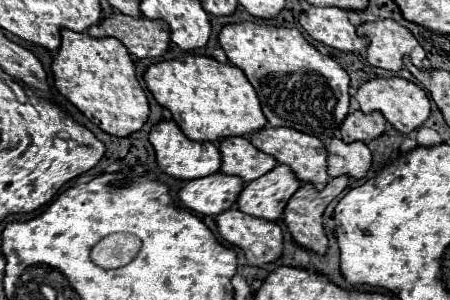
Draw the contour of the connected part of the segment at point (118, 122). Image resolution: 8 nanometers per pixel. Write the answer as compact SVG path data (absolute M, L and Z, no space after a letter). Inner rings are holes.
M62 30L62 46L52 62L52 72L54 72L54 84L58 92L66 96L92 124L96 124L100 130L104 130L110 136L126 138L132 132L138 132L150 116L148 98L136 78L134 60L128 54L128 50L124 50L124 46L116 42L116 38L92 38L86 32Z

